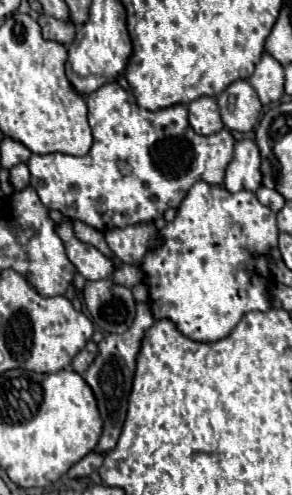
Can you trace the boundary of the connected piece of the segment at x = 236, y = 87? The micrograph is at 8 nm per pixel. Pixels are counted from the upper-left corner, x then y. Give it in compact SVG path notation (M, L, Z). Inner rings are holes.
M246 80L232 82L218 96L220 114L224 126L236 132L250 132L256 126L261 115L262 104L254 88Z

